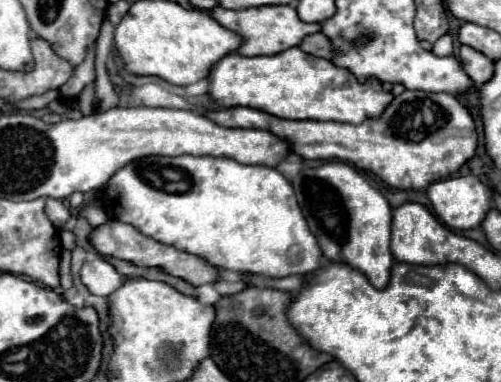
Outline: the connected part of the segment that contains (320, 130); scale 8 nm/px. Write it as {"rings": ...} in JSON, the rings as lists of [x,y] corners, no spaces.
{"rings":[[[405,90],[395,96],[395,100],[385,108],[379,118],[369,118],[363,124],[343,124],[343,122],[317,122],[317,120],[283,120],[271,114],[265,114],[255,108],[235,106],[235,108],[219,108],[207,110],[205,116],[219,126],[225,128],[259,128],[277,134],[279,138],[287,138],[293,144],[293,152],[307,160],[343,160],[357,168],[369,170],[387,182],[393,188],[401,190],[423,190],[435,180],[447,178],[455,174],[467,160],[473,158],[477,150],[477,130],[469,110],[451,94],[433,94],[421,90]]]}

